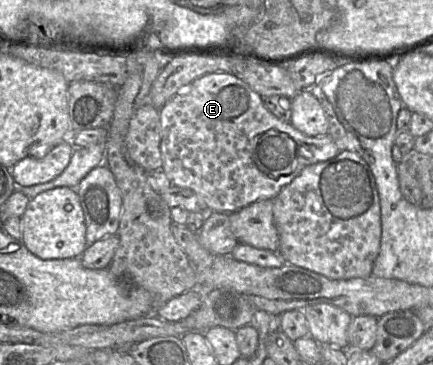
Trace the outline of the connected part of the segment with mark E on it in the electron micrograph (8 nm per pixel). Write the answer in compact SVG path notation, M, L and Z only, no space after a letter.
M212 73L204 75L196 80L194 80L191 85L188 85L185 87L185 89L180 90L179 94L176 94L174 97L172 97L162 108L159 109L160 111L160 121L161 121L161 144L160 144L160 151L162 156L162 170L167 175L167 177L170 179L172 185L177 187L183 187L188 188L194 191L199 197L201 197L204 202L206 203L208 209L210 210L208 213L213 212L219 212L219 213L233 213L236 212L252 203L256 203L258 201L262 200L268 200L268 199L274 199L280 191L288 184L292 182L292 180L297 177L301 171L308 165L312 165L318 162L323 162L330 160L334 157L336 157L339 154L339 149L336 146L335 142L329 135L324 136L317 136L317 137L310 137L304 135L302 132L297 130L291 122L284 122L278 119L276 116L274 116L264 105L263 97L260 96L258 93L256 93L245 81L243 81L241 78L237 77L234 74L231 73Z

